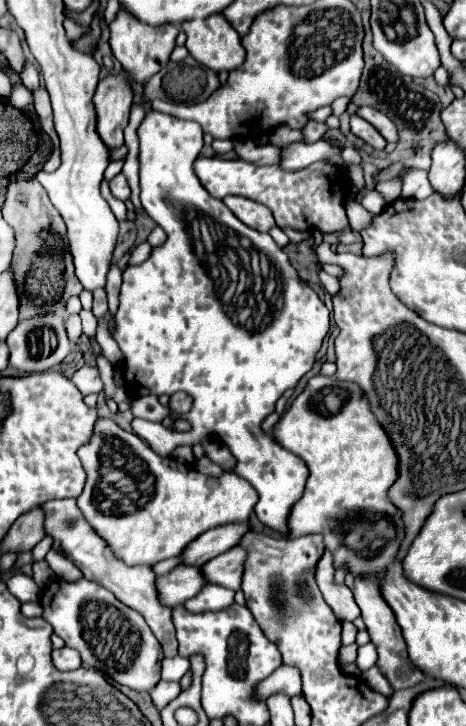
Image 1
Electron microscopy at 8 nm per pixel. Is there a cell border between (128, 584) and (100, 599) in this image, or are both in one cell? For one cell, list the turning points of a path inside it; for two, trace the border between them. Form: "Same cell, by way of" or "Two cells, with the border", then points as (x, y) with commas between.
Two cells, with the border (84, 579), (100, 584), (103, 588), (110, 590), (123, 604), (140, 612), (145, 617), (155, 638), (159, 640), (160, 645), (163, 647), (164, 656)

